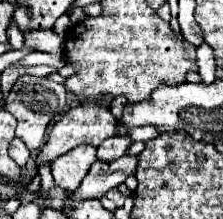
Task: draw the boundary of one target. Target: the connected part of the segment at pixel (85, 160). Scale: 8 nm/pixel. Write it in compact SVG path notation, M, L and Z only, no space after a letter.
M89 145L75 147L73 151L67 151L65 155L57 157L51 163L53 179L65 191L75 191L95 161L97 161L95 147Z

